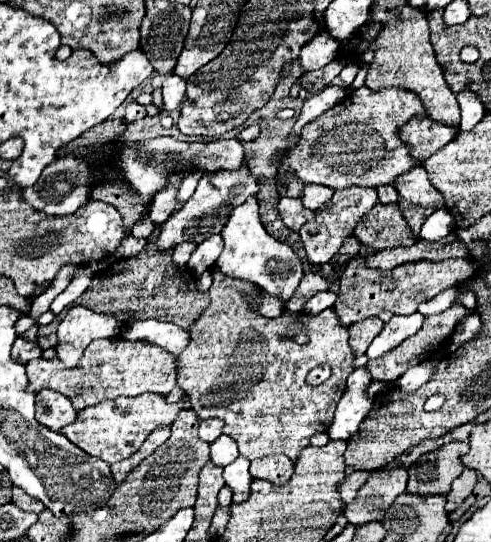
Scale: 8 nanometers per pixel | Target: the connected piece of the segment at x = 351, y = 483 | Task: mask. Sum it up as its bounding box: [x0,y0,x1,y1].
[339,470,369,504]

